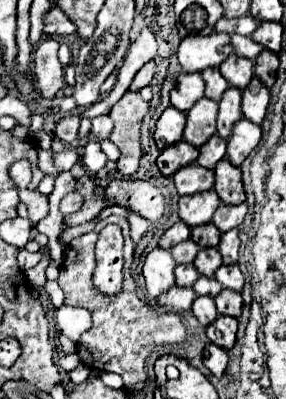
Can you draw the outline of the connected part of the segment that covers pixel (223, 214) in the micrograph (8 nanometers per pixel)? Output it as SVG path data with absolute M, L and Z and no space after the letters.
M243 202L243 204L235 204L235 206L231 206L231 204L221 204L221 206L217 208L215 216L213 216L213 224L215 224L221 232L227 232L227 230L231 230L231 228L237 228L237 226L243 222L245 214L247 214L247 204L245 204L245 202Z

